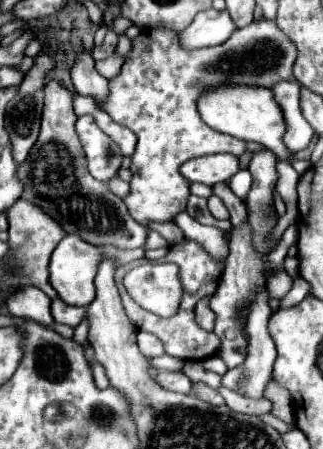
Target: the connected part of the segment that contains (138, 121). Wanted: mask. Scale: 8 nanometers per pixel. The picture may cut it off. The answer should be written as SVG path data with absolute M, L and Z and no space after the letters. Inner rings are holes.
M272 19L252 21L236 29L228 41L202 49L184 49L180 35L166 27L144 29L140 37L132 39L132 49L120 73L108 81L108 95L104 101L98 101L98 109L138 135L130 167L130 195L124 199L136 223L146 227L150 221L172 221L176 213L186 209L190 183L180 173L180 165L188 157L212 153L240 157L246 151L246 141L218 133L200 119L200 93L210 87L234 83L270 89L280 81L292 79L296 57L294 43Z

